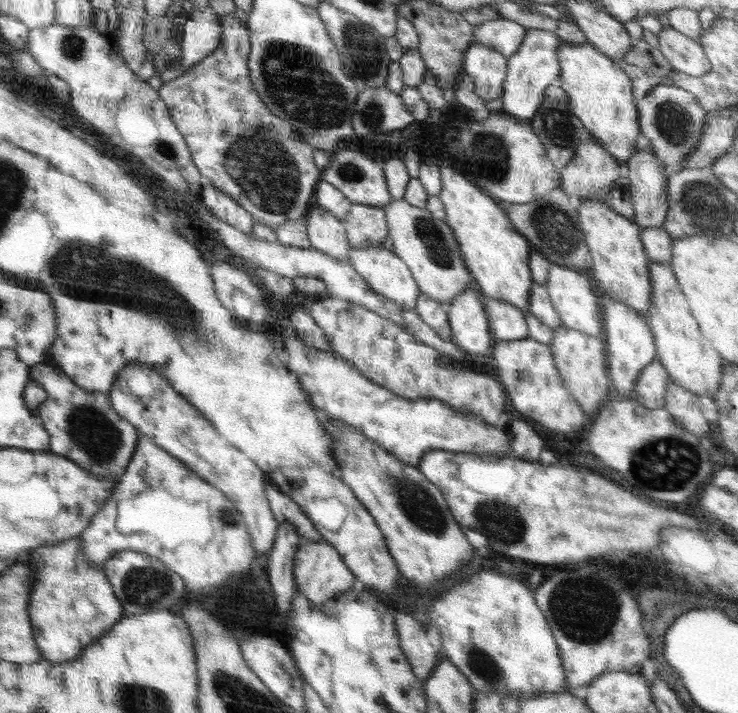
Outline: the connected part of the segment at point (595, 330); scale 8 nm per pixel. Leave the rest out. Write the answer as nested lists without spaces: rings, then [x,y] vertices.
[[[553,264],[548,272],[546,282],[545,287],[553,308],[560,316],[565,328],[585,333],[587,336],[602,336],[603,317],[597,300],[598,295],[592,291],[586,276],[578,273],[576,269]]]

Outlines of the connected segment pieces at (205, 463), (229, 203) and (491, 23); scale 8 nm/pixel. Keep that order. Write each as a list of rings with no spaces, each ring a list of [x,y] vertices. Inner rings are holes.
[[[144,364],[128,365],[119,373],[110,388],[112,408],[135,426],[141,436],[151,439],[156,446],[180,460],[196,476],[216,486],[232,500],[246,524],[256,556],[264,559],[274,546],[276,530],[279,527],[265,495],[264,487],[269,480],[267,474],[240,452],[240,449],[233,447],[217,432],[210,420],[204,418],[196,407],[184,400],[155,371],[144,367]],[[136,402],[144,404],[146,408],[134,408]]]
[[[203,184],[200,196],[207,210],[214,214],[216,218],[234,226],[240,232],[252,233],[253,226],[256,223],[253,216],[231,196],[220,192],[218,188],[210,184]]]
[[[500,16],[499,19],[484,21],[474,26],[472,38],[473,42],[492,47],[509,57],[516,54],[526,34],[527,29],[522,24]]]

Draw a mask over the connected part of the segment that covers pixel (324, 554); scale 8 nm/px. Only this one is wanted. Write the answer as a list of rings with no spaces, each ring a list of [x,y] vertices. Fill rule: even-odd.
[[[324,542],[303,543],[294,556],[293,573],[295,590],[300,591],[308,601],[319,608],[324,607],[325,602],[358,586],[355,576],[344,564],[340,553],[332,545]]]

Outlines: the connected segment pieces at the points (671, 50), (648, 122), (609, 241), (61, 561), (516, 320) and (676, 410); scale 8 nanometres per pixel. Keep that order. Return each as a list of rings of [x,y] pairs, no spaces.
[[[662,28],[656,34],[660,52],[672,68],[690,76],[702,76],[712,70],[712,63],[706,57],[699,42],[692,40],[674,28]]]
[[[658,84],[636,104],[641,133],[650,141],[654,156],[670,171],[682,169],[684,160],[698,148],[708,111],[700,106],[690,92],[676,84]]]
[[[579,200],[576,204],[578,218],[584,231],[584,240],[589,248],[597,286],[611,300],[628,304],[639,316],[648,318],[652,299],[650,260],[641,241],[642,228],[627,217],[616,214],[610,206],[600,200]]]
[[[80,535],[58,544],[34,548],[24,560],[37,569],[30,590],[28,617],[44,659],[56,663],[76,660],[86,646],[104,636],[108,628],[126,616],[105,572],[91,567],[84,556]]]
[[[483,297],[491,333],[496,341],[510,342],[529,338],[526,312],[489,297]]]
[[[668,384],[664,408],[672,414],[682,428],[691,431],[698,439],[708,437],[710,422],[701,414],[698,397],[678,384]]]

